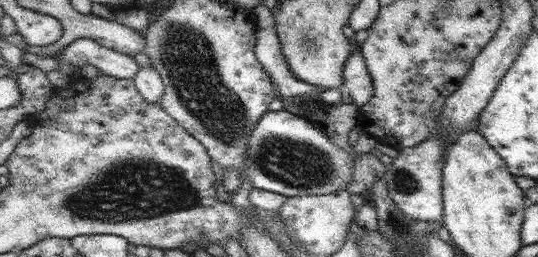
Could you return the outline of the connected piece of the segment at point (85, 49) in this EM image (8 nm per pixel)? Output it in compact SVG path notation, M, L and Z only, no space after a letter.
M79 38L59 58L67 60L77 70L85 64L91 64L91 66L99 68L99 72L103 76L117 76L123 80L133 80L139 70L135 58L131 58L119 50L113 50L109 46L103 46L93 38Z

